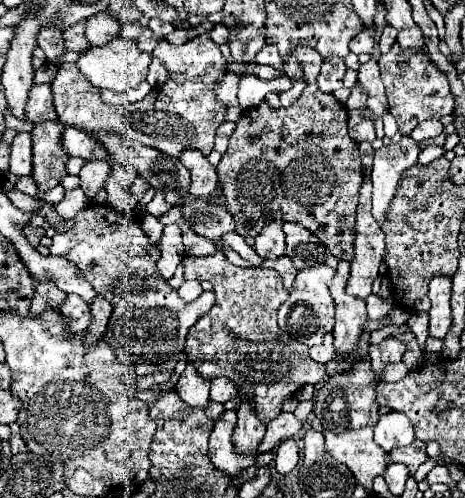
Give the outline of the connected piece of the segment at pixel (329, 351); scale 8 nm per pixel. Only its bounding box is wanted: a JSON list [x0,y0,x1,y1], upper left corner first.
[311,337,335,363]

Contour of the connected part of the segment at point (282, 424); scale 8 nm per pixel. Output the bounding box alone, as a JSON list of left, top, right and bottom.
[257,411,303,453]

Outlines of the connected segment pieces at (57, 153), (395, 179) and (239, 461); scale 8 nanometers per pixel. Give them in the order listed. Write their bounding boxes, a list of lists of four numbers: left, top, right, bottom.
[[31,121,69,191],[371,137,419,225],[209,411,255,475]]

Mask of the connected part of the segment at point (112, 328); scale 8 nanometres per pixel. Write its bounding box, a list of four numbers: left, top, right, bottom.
[49,203,215,377]

